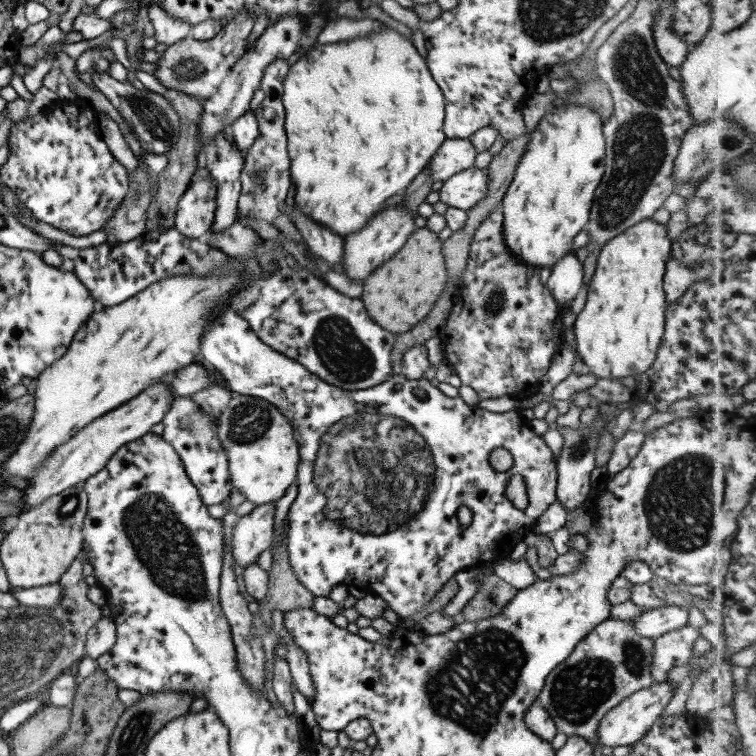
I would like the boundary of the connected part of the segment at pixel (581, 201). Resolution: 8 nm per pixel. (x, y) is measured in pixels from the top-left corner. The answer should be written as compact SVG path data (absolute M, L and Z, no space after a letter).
M557 106L549 110L547 114L544 114L535 126L535 129L529 135L528 145L524 148L523 154L521 155L520 161L516 164L515 172L512 176L512 181L504 192L501 201L501 210L499 214L502 219L502 237L503 244L508 248L510 255L517 257L522 263L525 263L528 267L533 267L539 271L540 268L547 267L551 268L556 260L559 260L562 256L565 256L571 252L571 240L573 236L578 232L581 232L584 228L584 224L587 222L590 213L590 206L594 195L595 187L600 183L600 178L604 173L604 148L605 141L602 133L602 120L599 115L596 115L593 110L589 108L583 108L583 106Z

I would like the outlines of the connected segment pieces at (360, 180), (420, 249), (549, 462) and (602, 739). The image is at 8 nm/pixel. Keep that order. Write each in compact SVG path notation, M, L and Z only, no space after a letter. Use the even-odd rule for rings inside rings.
M383 28L377 34L367 34L367 36L357 36L345 42L335 42L335 44L314 44L307 52L299 57L287 71L282 82L282 108L284 109L284 129L286 134L286 153L290 162L290 178L294 183L294 202L310 221L319 222L323 226L330 228L336 235L344 239L345 235L363 227L371 216L379 212L381 204L389 196L393 196L397 190L402 192L408 186L435 154L441 142L445 140L442 131L444 119L444 98L441 89L430 75L423 59L412 41L405 36L398 34L393 28Z
M425 227L416 228L393 260L387 260L364 278L360 299L371 320L383 330L397 335L408 331L429 312L433 300L446 283L441 241Z
M224 306L224 308L220 308L220 312L218 312L218 314L216 314L216 316L214 316L214 318L210 320L210 324L208 324L206 331L203 332L203 334L201 335L199 346L199 354L201 354L202 358L201 360L205 364L208 364L212 368L215 368L222 374L222 378L225 380L228 388L231 391L233 391L237 395L256 396L257 398L263 398L263 400L270 402L290 422L293 427L293 438L295 444L297 444L299 463L296 473L297 495L291 502L291 506L289 507L286 517L286 545L288 559L291 563L291 568L293 569L295 578L299 580L299 584L301 584L303 588L305 588L305 590L307 590L307 592L309 592L314 598L327 597L329 595L329 592L331 592L331 590L333 589L341 590L341 588L344 587L356 587L359 589L364 589L368 594L374 594L376 597L381 597L387 603L388 608L391 608L393 612L397 614L397 616L409 616L413 614L413 612L417 612L418 610L420 610L420 608L423 608L423 605L427 604L427 602L431 600L431 598L442 588L442 586L450 578L453 578L454 574L457 571L474 568L476 565L490 565L495 563L495 561L501 561L505 558L508 558L513 546L515 546L517 542L523 540L525 532L529 532L532 529L535 522L539 519L539 516L541 516L541 514L543 514L545 510L547 510L547 508L549 508L549 506L551 506L551 504L553 504L553 501L556 499L555 486L557 486L557 464L555 457L552 455L551 450L549 450L549 446L546 446L543 442L542 437L537 435L536 433L533 433L533 431L528 426L527 420L525 420L522 415L517 410L515 410L515 408L510 408L507 412L503 410L501 410L499 413L489 412L485 409L472 405L471 403L466 403L459 396L454 398L444 396L443 393L441 393L441 391L437 389L437 387L430 385L429 381L427 381L427 379L424 379L423 377L421 377L419 380L407 380L399 374L393 374L389 376L389 378L385 379L382 383L376 384L375 386L363 390L346 391L341 388L337 388L336 386L323 382L318 376L315 376L314 374L311 374L308 370L305 370L305 368L303 368L303 366L301 366L301 364L299 364L298 362L295 362L290 358L284 357L276 350L273 350L270 346L263 344L263 342L261 342L257 338L257 335L249 328L249 325L245 322L245 320L243 320L240 316L237 316L233 312L233 310L229 309L227 306ZM497 448L503 448L505 450L508 450L508 452L511 454L511 457L513 457L513 464L511 466L511 469L505 472L496 473L496 471L493 470L493 468L491 468L491 466L489 465L488 459L489 455L491 455L491 450L495 450ZM515 474L518 474L521 476L521 478L523 478L523 484L525 485L525 494L527 494L527 507L524 510L518 510L517 508L515 508L515 506L511 504L507 497L505 497L505 488L508 484L508 480L511 476ZM460 506L467 507L469 511L471 511L471 523L467 524L467 526L461 526L461 524L459 524L457 518L455 517L457 509Z
M669 681L653 682L647 688L637 689L628 697L619 701L613 708L609 709L597 724L597 740L603 746L627 746L636 743L644 736L651 725L658 719L663 708L673 694L676 686Z

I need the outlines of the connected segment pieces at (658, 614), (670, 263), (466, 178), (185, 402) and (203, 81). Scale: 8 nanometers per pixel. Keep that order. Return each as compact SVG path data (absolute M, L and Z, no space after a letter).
M676 605L645 610L632 619L634 631L647 638L657 638L661 634L688 624L687 610Z
M671 258L666 261L664 269L662 289L664 290L664 297L667 304L675 302L686 291L689 285L708 277L711 271L708 268L707 261L703 262L697 268L689 270L678 260Z
M469 167L442 181L437 190L438 200L451 208L466 211L486 193L486 170Z
M175 397L162 416L163 430L160 437L171 445L183 464L187 479L198 491L202 504L207 507L224 502L231 493L229 472L227 472L227 456L219 444L216 433L218 418L204 413L197 403L189 397Z
M237 11L236 15L232 19L227 20L227 24L210 40L194 40L188 36L167 46L156 60L158 67L155 74L153 74L154 78L159 80L169 92L172 90L183 91L185 96L189 96L189 98L193 98L193 100L203 102L207 100L207 98L212 97L219 83L228 75L230 68L246 50L245 44L247 43L247 38L251 35L254 24L254 16L250 15L250 13L249 11Z

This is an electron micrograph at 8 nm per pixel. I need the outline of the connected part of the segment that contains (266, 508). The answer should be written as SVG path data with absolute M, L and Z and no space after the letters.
M273 503L255 505L248 515L239 517L230 538L232 563L241 572L244 566L256 562L263 552L270 548L273 534Z

